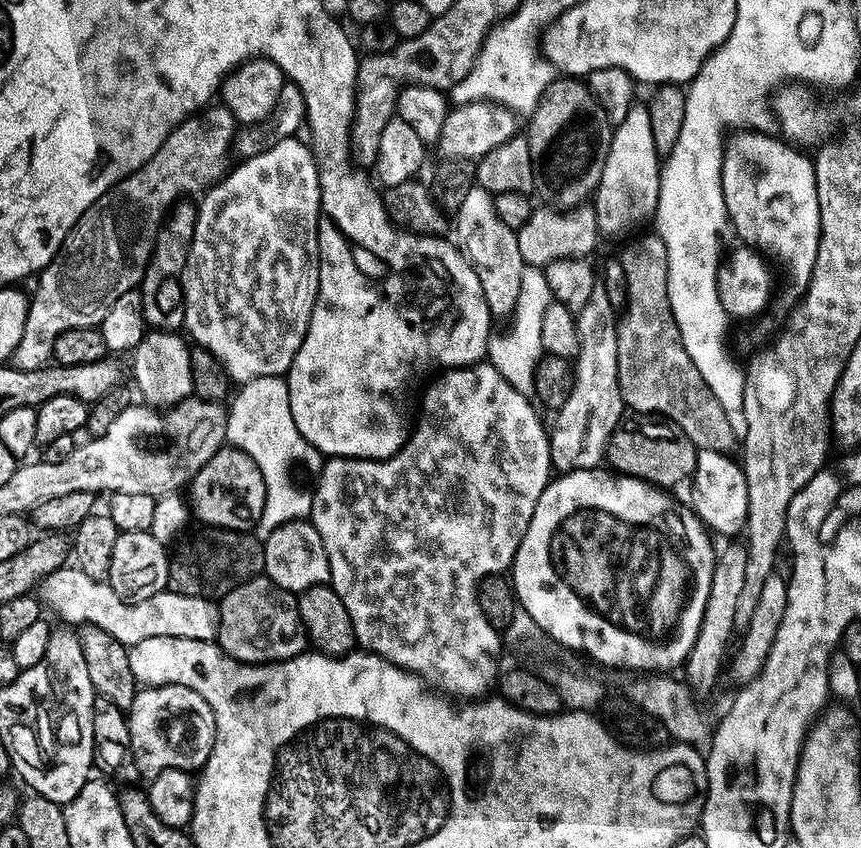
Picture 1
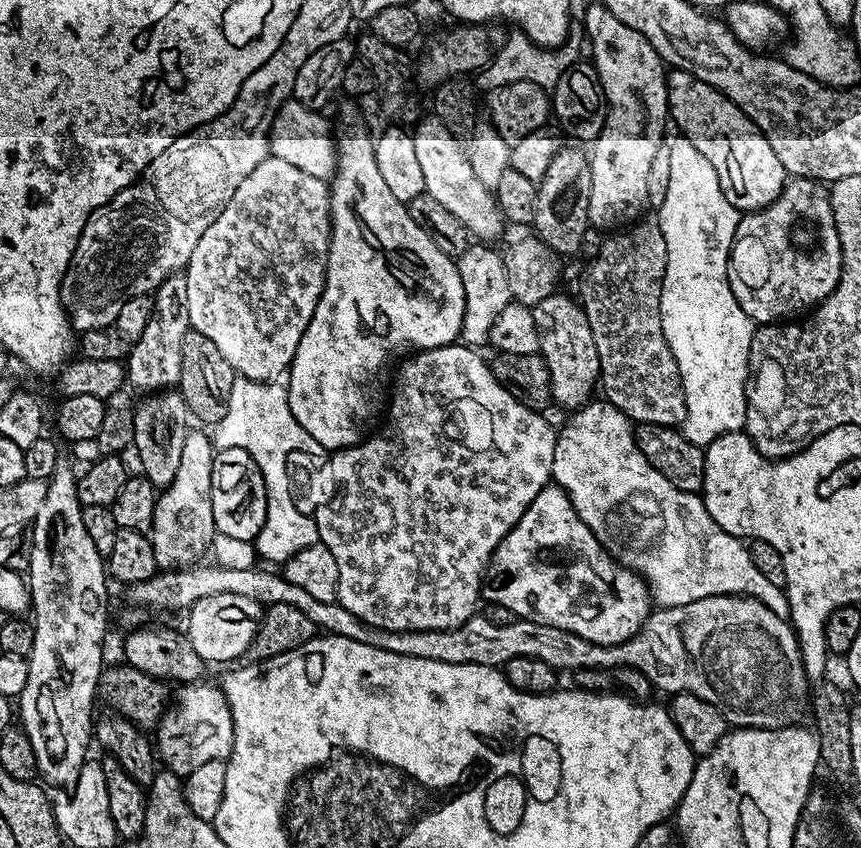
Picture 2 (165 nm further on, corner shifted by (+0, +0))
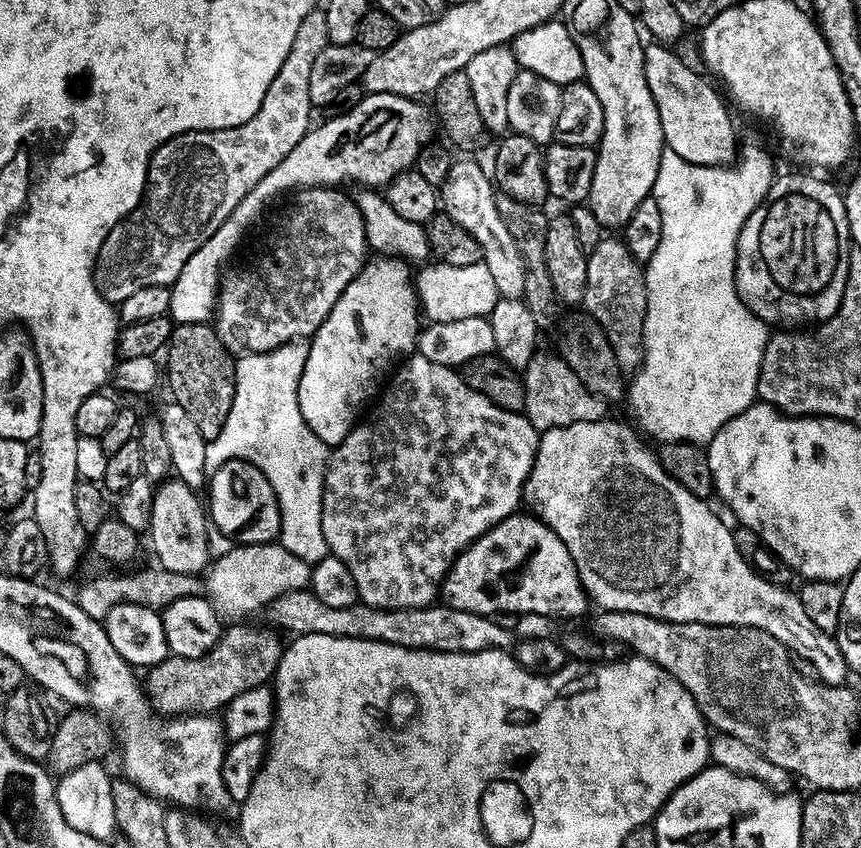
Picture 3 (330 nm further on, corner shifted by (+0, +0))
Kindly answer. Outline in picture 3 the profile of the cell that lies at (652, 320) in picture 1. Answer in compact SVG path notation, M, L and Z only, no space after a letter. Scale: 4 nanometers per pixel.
M603 237L587 257L586 290L583 292L581 305L602 326L611 349L614 350L620 371L625 374L635 373L644 357L644 320L648 291L645 290L643 267L633 259L619 237Z

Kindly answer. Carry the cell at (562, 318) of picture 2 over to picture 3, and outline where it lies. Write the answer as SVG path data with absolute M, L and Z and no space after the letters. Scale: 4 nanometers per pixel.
M544 350L537 351L527 368L523 369L522 379L526 390L526 406L523 415L538 430L570 426L574 422L594 422L605 419L605 401L595 396L582 382L578 382L578 374L566 366L559 354L547 356Z

